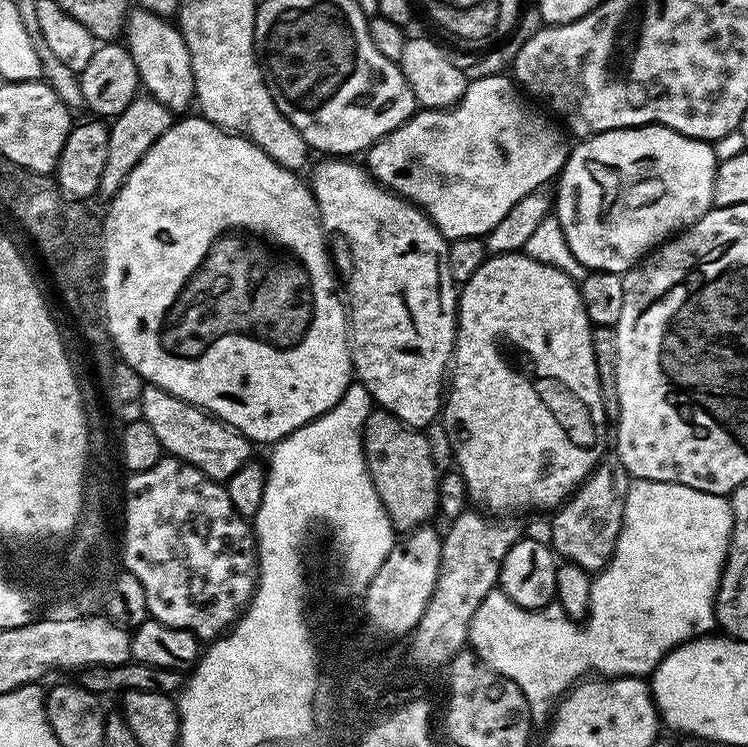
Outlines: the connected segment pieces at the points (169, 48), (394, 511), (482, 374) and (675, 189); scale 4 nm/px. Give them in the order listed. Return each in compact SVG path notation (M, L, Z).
M136 6L129 11L122 36L128 52L134 58L134 66L138 66L143 91L162 102L162 106L172 113L187 113L191 109L188 107L193 107L196 99L196 83L190 50L179 27L171 19L159 16L149 8Z
M377 407L370 413L364 423L364 461L372 479L374 490L390 518L393 529L404 534L413 528L427 525L433 515L437 515L438 486L441 473L436 472L436 456L432 453L432 444L424 437L425 433L418 428L403 424L394 414Z
M523 251L507 252L505 256L489 255L472 277L458 292L458 315L456 318L456 342L450 361L450 387L442 404L442 420L448 423L448 440L452 443L455 467L468 484L468 495L473 501L485 500L492 508L504 514L528 512L531 508L555 510L575 492L584 479L605 459L604 435L610 432L610 417L606 411L606 393L600 389L600 375L592 345L594 325L588 321L586 306L580 297L577 281L562 270L531 260Z
M660 124L615 128L581 139L571 149L554 187L554 215L574 250L574 258L593 272L619 272L636 267L653 248L698 222L713 207L712 191L718 155L711 143L683 136Z

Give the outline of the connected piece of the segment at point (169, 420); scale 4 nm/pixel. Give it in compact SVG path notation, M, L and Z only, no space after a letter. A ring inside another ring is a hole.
M148 384L142 394L142 418L154 430L158 442L163 446L165 453L177 456L190 466L202 470L212 480L226 482L244 464L253 459L253 441L243 436L237 428L231 428L223 420L216 419L211 412L187 404L182 398L162 390L157 384Z

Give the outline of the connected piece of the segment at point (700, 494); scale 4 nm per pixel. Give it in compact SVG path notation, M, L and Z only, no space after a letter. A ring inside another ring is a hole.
M632 480L628 486L628 497L624 507L624 524L620 528L620 537L616 543L612 561L604 567L603 572L593 579L588 615L583 623L571 620L566 614L566 610L555 602L544 608L523 608L515 604L505 592L493 590L490 594L486 594L486 598L482 598L482 606L478 606L478 610L474 610L474 618L470 622L470 630L468 631L468 644L471 651L475 652L477 658L492 672L505 676L508 680L513 680L520 687L520 692L526 694L526 702L533 717L537 721L545 721L549 717L552 703L559 701L560 697L581 678L592 673L599 674L604 678L614 676L647 677L655 672L667 652L673 652L679 644L685 644L687 640L709 635L717 627L716 591L720 588L720 575L724 569L724 559L728 556L728 540L731 537L732 505L725 497L706 494L702 490L694 490L690 486L682 486L681 484Z

